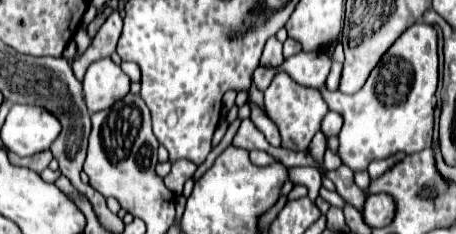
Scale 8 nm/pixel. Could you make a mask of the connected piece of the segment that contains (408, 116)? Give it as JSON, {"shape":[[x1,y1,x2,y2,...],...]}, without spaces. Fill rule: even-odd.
{"shape":[[425,22,413,24,387,54,389,56,375,66,357,94,347,96,343,92,329,92,327,88,321,88,321,94,331,110,339,112,345,120,339,134,337,154,353,172,367,170,373,160,381,160,397,152,415,154,433,144,433,96,437,92,439,66,435,28]]}

